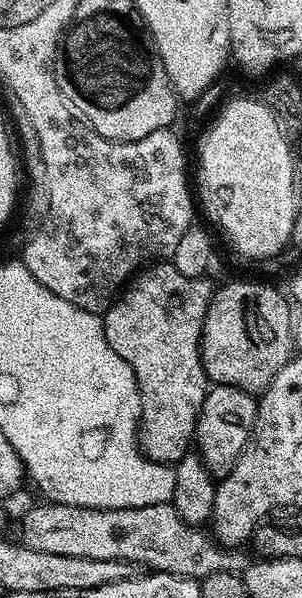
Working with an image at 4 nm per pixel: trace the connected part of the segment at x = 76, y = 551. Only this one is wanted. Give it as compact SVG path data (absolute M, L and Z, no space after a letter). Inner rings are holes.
M41 502L30 508L22 516L22 536L20 543L25 548L44 550L44 554L68 554L68 558L96 558L97 560L123 560L126 564L141 566L151 573L163 572L173 576L183 576L201 582L213 572L237 572L242 574L252 563L251 557L242 553L238 546L218 543L209 531L189 524L177 513L172 503L153 504L108 510L107 508L81 508L75 504Z

